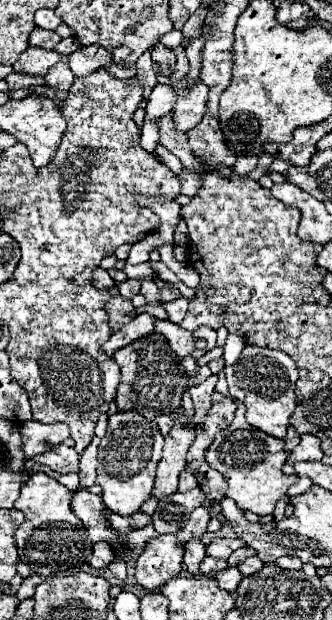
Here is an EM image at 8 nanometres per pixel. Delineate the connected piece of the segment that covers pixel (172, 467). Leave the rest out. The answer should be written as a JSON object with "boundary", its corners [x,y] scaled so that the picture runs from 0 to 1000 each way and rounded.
{"boundary":[[[542,658],[518,665],[518,677],[524,677],[524,687],[512,700],[494,706],[500,716],[494,716],[488,742],[476,745],[476,758],[470,758],[470,777],[464,777],[464,794],[458,794],[470,806],[530,794],[536,765],[560,755],[560,729],[590,703],[578,690],[548,687],[560,677]]]}

